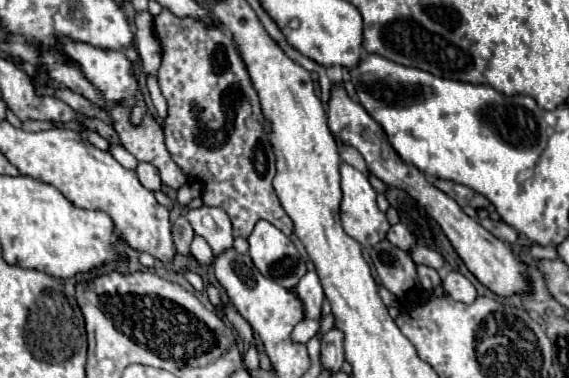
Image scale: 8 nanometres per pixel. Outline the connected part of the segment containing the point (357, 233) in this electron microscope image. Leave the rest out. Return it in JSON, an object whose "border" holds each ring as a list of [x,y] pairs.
{"border":[[[341,163],[341,189],[343,189],[343,201],[341,201],[341,221],[343,221],[343,229],[347,235],[351,235],[355,241],[359,241],[361,245],[377,245],[387,237],[389,231],[389,221],[385,217],[383,211],[379,211],[377,207],[377,193],[371,187],[367,175],[363,175],[361,171],[357,171],[355,167]]]}

